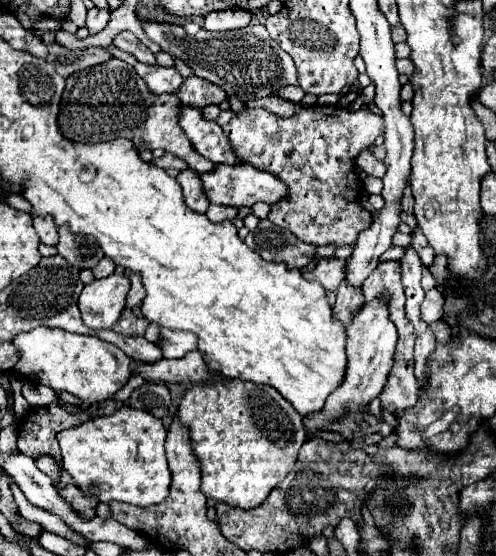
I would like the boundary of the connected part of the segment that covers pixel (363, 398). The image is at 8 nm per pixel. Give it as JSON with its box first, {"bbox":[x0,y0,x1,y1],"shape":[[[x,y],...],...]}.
{"bbox":[304,296,396,434],"shape":[[[384,296],[378,300],[372,300],[360,308],[360,312],[354,316],[352,326],[346,330],[346,356],[348,356],[348,368],[344,382],[328,396],[324,408],[316,414],[308,414],[304,418],[304,428],[308,434],[320,434],[326,432],[338,418],[344,418],[346,414],[366,408],[384,388],[386,376],[392,368],[392,356],[396,350],[396,326],[388,318],[386,300]]]}

